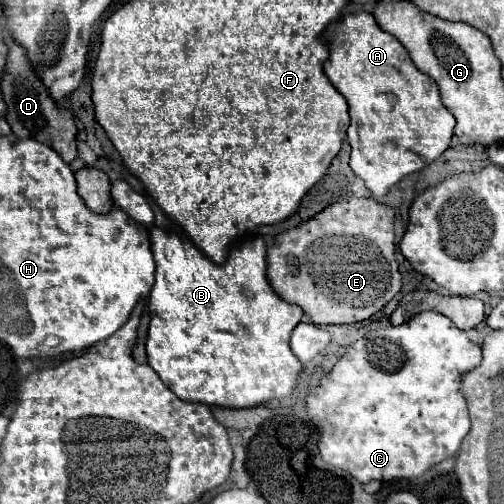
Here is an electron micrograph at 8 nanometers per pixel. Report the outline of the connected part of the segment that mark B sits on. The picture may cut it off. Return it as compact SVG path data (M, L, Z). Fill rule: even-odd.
M151 227L151 251L157 263L155 285L149 295L151 325L147 337L149 365L161 381L183 401L205 403L211 407L249 409L273 399L291 397L303 363L295 359L289 339L291 331L301 323L305 311L291 305L271 289L267 279L267 245L261 237L239 241L231 247L227 263L215 265L187 237Z

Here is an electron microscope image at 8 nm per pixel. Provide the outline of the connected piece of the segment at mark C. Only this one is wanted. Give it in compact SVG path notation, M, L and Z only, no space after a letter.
M423 311L423 313L415 315L411 321L403 323L403 325L397 325L397 327L389 325L389 327L381 327L381 329L369 331L363 339L359 339L355 345L349 347L349 351L339 359L339 363L321 379L319 387L307 397L307 413L309 413L311 421L321 427L319 453L321 453L323 461L333 465L333 467L339 467L339 469L351 473L357 481L367 483L371 479L393 481L393 479L421 477L433 465L441 463L447 457L453 457L457 453L463 437L469 433L469 413L467 413L467 403L463 399L459 381L461 381L461 375L465 375L475 365L479 365L479 361L481 361L481 347L477 343L473 343L467 337L465 331L457 329L451 319L447 319L447 317L443 317L441 313L435 313L435 311Z

